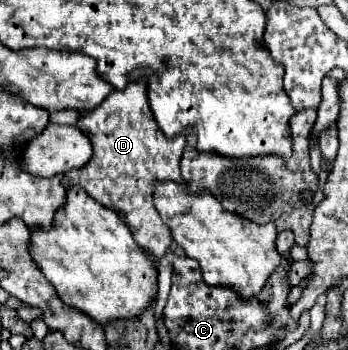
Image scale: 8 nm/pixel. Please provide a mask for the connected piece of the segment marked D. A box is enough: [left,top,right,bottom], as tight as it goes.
[63,81,185,261]

